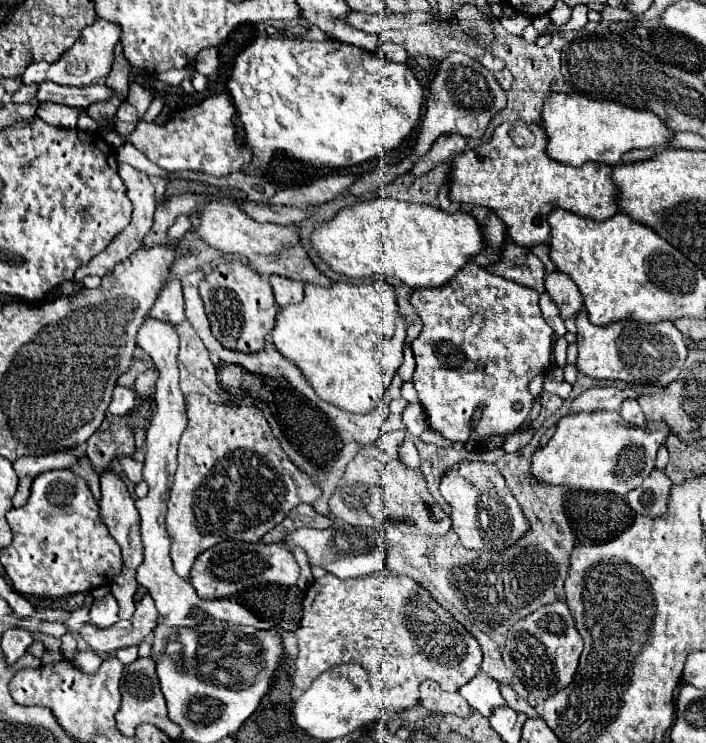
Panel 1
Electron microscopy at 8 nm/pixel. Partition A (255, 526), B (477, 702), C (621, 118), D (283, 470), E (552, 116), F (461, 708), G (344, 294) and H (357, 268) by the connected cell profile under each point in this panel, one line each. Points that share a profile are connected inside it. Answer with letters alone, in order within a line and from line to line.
A D
B
C E
F
G
H

